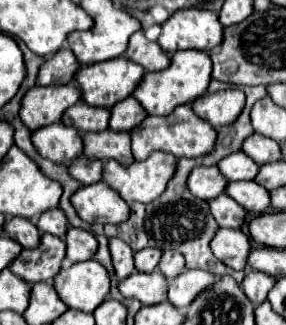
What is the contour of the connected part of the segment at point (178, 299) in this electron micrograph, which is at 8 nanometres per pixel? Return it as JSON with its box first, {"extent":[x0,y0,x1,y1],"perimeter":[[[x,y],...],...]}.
{"extent":[168,271,216,309],"perimeter":[[[184,271],[182,275],[178,275],[172,283],[170,283],[170,291],[168,291],[168,301],[178,307],[178,309],[186,309],[188,303],[192,303],[192,299],[196,299],[196,295],[200,295],[200,291],[206,291],[208,287],[212,287],[212,283],[216,281],[216,277],[208,271]]]}

